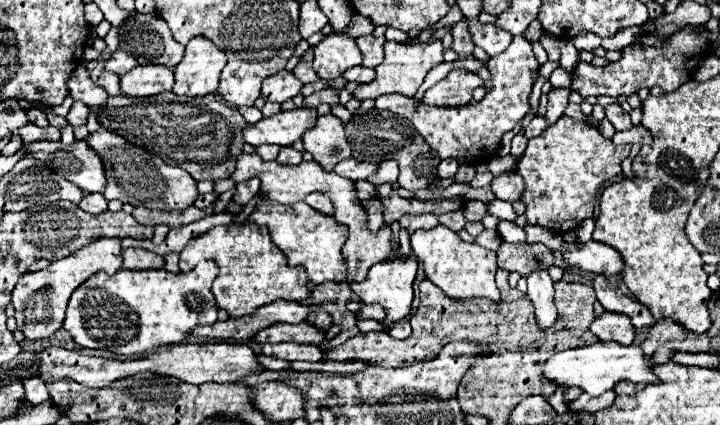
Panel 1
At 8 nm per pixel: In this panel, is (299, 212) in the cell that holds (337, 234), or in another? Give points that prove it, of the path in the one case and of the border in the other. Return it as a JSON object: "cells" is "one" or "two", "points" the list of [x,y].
{"cells":"one","points":[[324,224]]}

